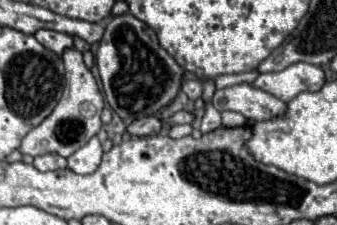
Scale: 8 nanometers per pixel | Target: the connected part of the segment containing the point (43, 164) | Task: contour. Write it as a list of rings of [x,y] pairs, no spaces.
[[[44,154],[44,156],[36,156],[34,158],[34,166],[42,172],[46,170],[60,170],[60,168],[66,168],[66,160],[58,154]]]

